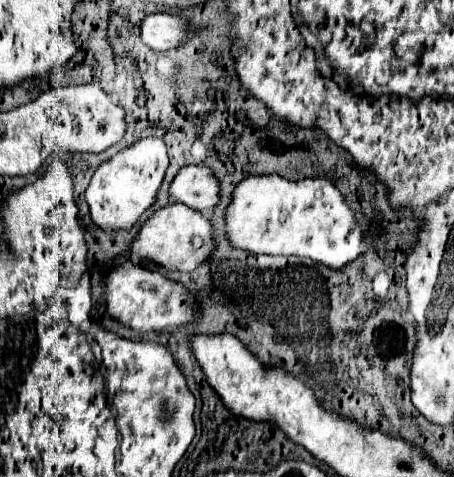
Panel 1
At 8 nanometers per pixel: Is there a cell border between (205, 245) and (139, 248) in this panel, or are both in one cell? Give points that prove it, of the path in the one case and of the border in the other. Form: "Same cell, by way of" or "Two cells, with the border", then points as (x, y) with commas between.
Same cell, by way of (202, 251)

